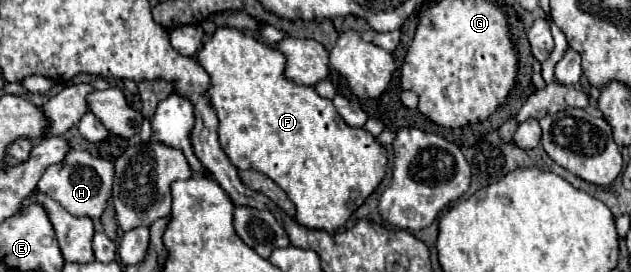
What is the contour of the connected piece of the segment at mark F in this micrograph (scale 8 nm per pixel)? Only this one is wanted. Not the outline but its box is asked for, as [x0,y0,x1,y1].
[197,28,387,234]

